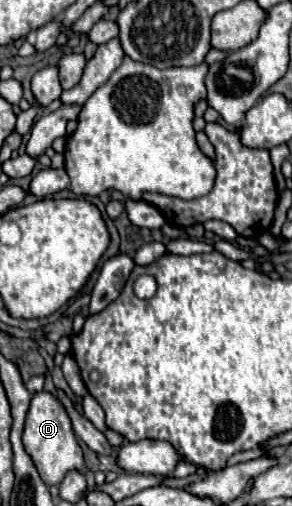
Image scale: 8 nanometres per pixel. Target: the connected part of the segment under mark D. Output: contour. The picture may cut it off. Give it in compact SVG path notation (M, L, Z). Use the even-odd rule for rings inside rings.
M48 392L34 394L34 398L30 402L30 410L26 414L26 422L24 422L22 444L24 444L24 450L32 458L34 466L46 486L60 484L60 480L72 468L85 467L84 460L82 460L82 448L76 442L70 418L68 418L66 410L62 408L62 404L58 402L58 398Z

